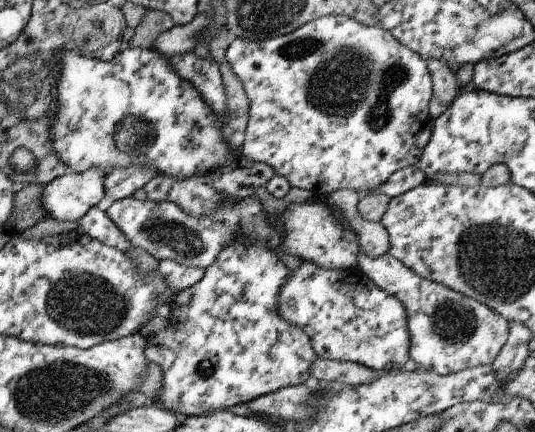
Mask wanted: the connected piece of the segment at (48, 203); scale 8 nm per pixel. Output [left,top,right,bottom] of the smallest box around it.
[42,168,106,220]

